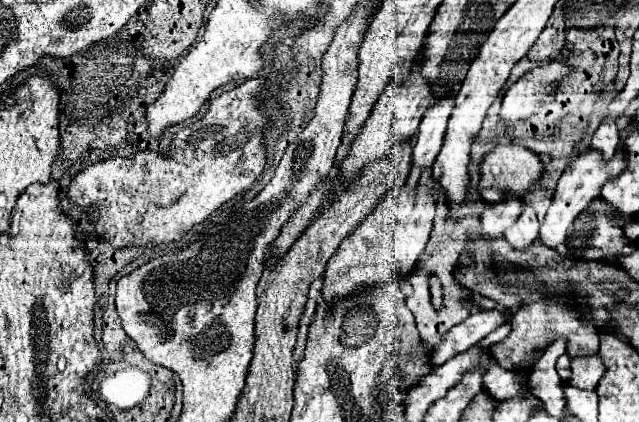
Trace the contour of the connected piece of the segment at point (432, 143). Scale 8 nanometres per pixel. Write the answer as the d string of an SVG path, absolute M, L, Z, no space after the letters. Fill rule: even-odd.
M441 100L429 106L427 112L423 114L423 120L419 124L415 144L413 144L413 162L411 162L413 166L427 168L433 164L443 144L443 134L445 134L447 120L451 116L451 108L453 108L453 102Z

